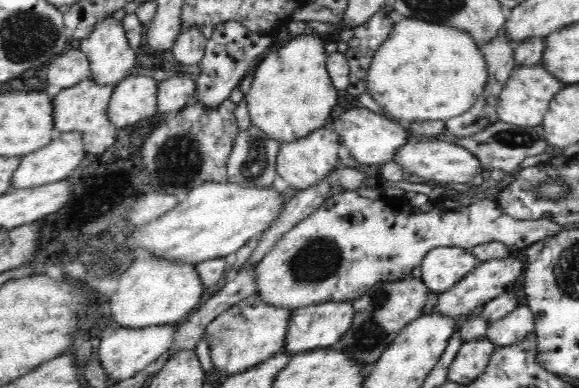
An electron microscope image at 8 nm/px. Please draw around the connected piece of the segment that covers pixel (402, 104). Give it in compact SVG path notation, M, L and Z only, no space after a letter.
M399 17L389 38L376 48L371 68L367 72L367 92L394 121L423 122L423 120L449 120L473 107L487 85L487 63L475 41L460 28L447 28L429 24L426 20Z

